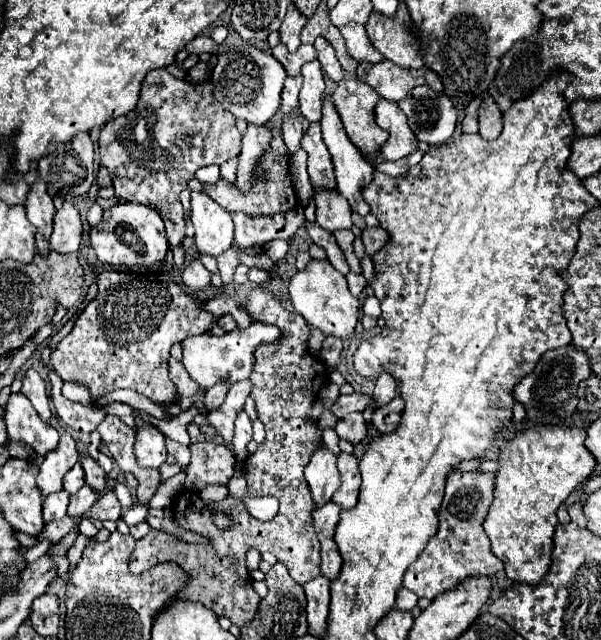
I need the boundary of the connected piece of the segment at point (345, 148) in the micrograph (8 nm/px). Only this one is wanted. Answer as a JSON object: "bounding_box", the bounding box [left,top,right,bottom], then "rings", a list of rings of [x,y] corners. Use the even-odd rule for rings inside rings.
{"bounding_box":[321,99,373,217],"rings":[[[323,99],[323,119],[321,119],[321,127],[323,127],[323,141],[333,157],[333,165],[335,165],[335,177],[337,177],[337,193],[343,195],[349,205],[351,205],[351,211],[359,213],[361,217],[367,217],[369,215],[369,207],[367,203],[363,201],[361,197],[361,191],[365,189],[365,185],[371,183],[373,179],[373,167],[367,163],[367,159],[363,157],[363,153],[349,141],[345,129],[343,129],[343,123],[339,119],[339,113],[335,111],[331,99]]]}

